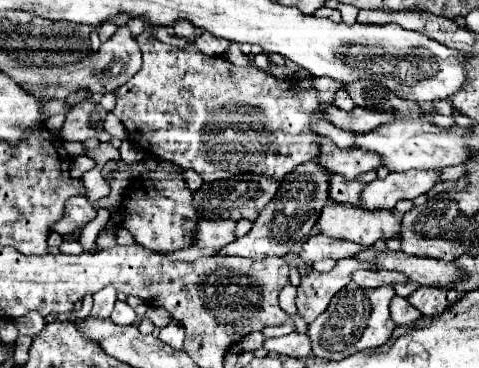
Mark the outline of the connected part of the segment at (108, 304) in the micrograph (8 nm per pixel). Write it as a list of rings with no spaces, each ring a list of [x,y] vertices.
[[[107,286],[99,292],[93,294],[93,308],[91,308],[91,316],[95,318],[109,318],[113,312],[113,306],[117,302],[117,290]]]

